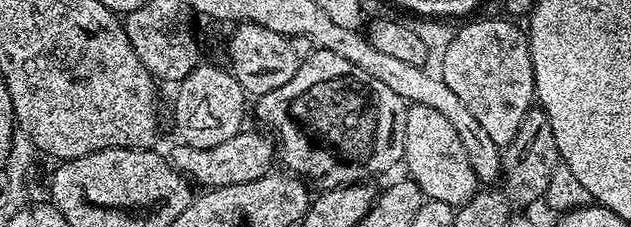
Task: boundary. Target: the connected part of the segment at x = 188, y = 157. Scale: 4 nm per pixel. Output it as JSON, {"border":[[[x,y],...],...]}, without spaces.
{"border":[[[244,130],[233,138],[229,138],[229,142],[221,142],[221,146],[212,148],[191,148],[179,142],[176,143],[176,148],[169,152],[169,160],[184,176],[194,178],[196,181],[199,179],[204,189],[253,182],[266,172],[272,171],[274,164],[271,163],[274,160],[276,163],[277,160],[276,141],[266,131],[263,132]]]}

